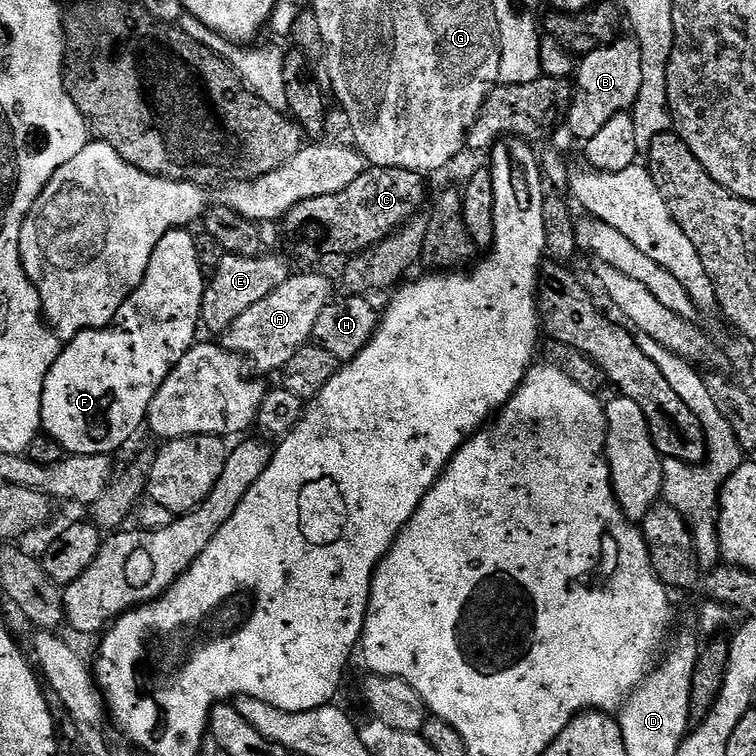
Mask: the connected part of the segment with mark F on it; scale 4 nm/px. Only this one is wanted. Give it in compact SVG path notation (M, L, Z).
M173 228L166 234L166 238L162 238L162 242L158 242L158 246L154 246L154 254L150 258L150 266L146 270L146 274L142 278L142 282L132 291L130 298L124 300L124 304L118 310L118 314L112 319L110 324L105 328L93 328L91 332L80 332L73 340L67 341L61 347L58 358L50 366L50 370L46 374L46 382L44 383L44 393L42 394L42 414L40 415L40 423L43 431L47 435L53 436L59 444L64 447L65 453L73 456L85 456L86 454L98 454L99 456L107 456L116 454L116 451L135 434L139 428L145 427L148 411L150 410L150 402L154 398L154 394L162 386L162 382L166 382L168 375L174 370L174 366L184 355L192 349L192 345L197 343L196 327L201 327L200 307L202 306L202 298L206 287L206 272L204 276L204 268L200 265L200 248L196 245L196 240L191 236L191 231L183 228Z

